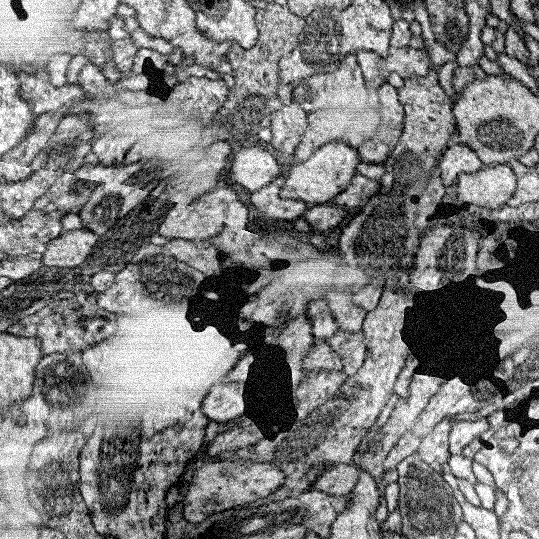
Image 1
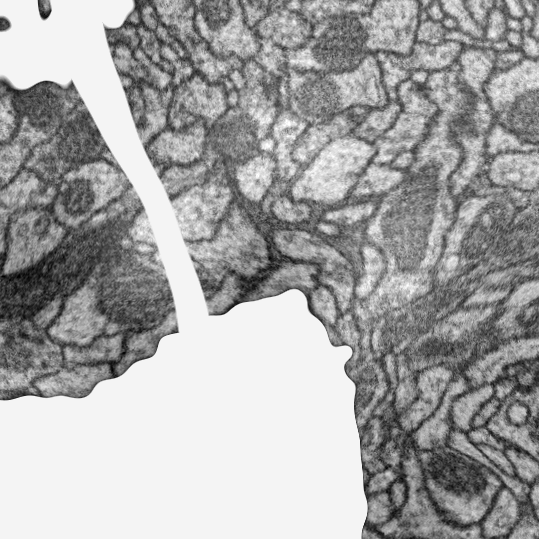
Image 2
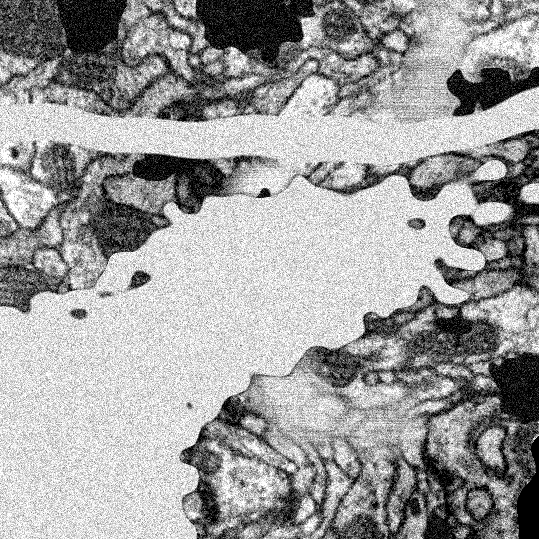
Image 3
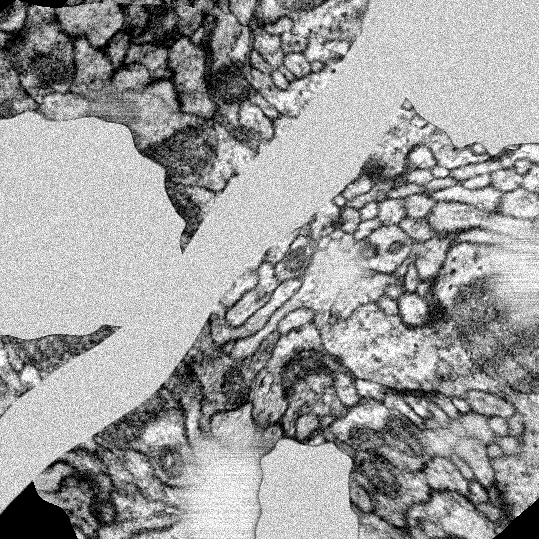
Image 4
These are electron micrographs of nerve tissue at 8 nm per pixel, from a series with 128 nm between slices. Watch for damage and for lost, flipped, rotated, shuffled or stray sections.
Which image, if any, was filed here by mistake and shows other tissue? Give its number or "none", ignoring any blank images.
none

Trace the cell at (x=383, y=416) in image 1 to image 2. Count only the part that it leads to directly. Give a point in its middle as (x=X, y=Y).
(x=381, y=410)

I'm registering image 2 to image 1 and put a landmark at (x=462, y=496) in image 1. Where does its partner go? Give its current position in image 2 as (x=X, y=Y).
(x=493, y=463)

